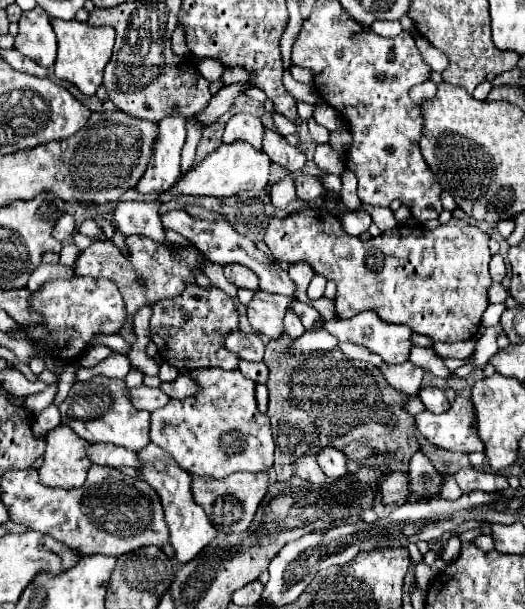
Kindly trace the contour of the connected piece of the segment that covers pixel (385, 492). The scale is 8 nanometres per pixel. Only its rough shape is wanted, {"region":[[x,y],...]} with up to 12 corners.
{"region":[[388,473],[378,479],[380,501],[394,505],[408,499],[408,475]]}

